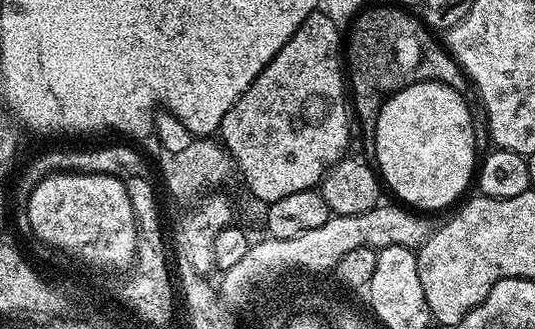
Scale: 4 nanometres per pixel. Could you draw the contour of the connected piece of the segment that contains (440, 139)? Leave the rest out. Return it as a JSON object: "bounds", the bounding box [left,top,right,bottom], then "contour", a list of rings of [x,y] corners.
{"bounds":[371,80,479,210],"contour":[[[419,80],[393,93],[379,110],[375,146],[371,152],[377,155],[375,168],[384,187],[388,191],[390,188],[402,205],[413,210],[445,208],[453,203],[456,205],[466,195],[465,187],[474,183],[479,149],[473,133],[473,112],[465,99],[462,93],[456,92],[451,86],[440,84],[438,80]]]}

